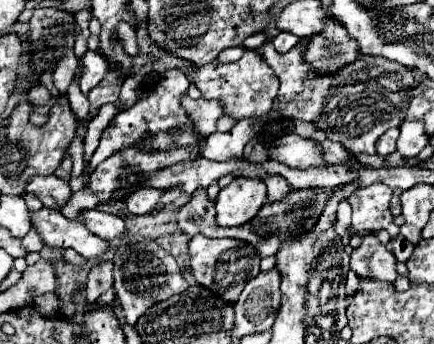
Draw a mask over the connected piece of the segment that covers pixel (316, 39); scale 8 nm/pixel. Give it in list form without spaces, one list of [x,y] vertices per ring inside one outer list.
[[[331,20],[325,26],[325,32],[311,36],[309,52],[305,52],[305,62],[313,64],[317,72],[337,72],[337,68],[343,68],[345,64],[351,64],[357,60],[357,44],[349,40],[345,34],[345,28],[337,28]]]

